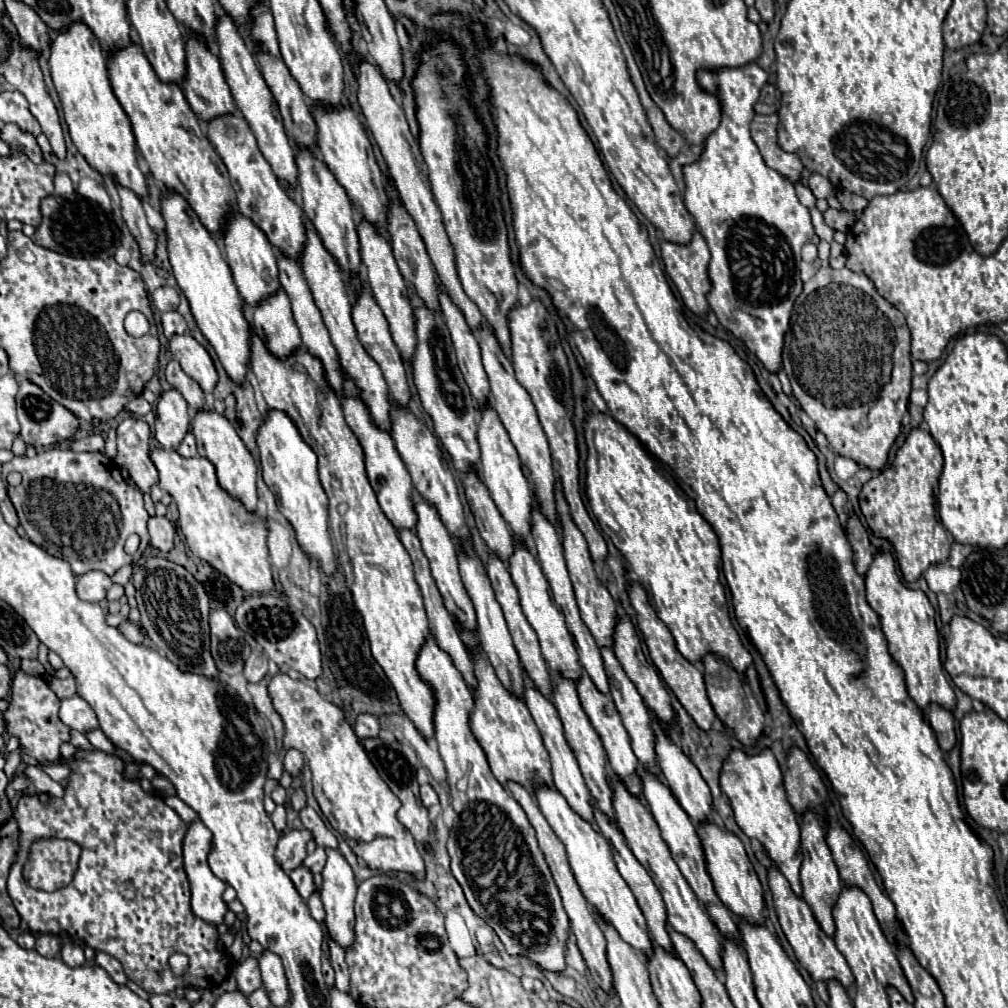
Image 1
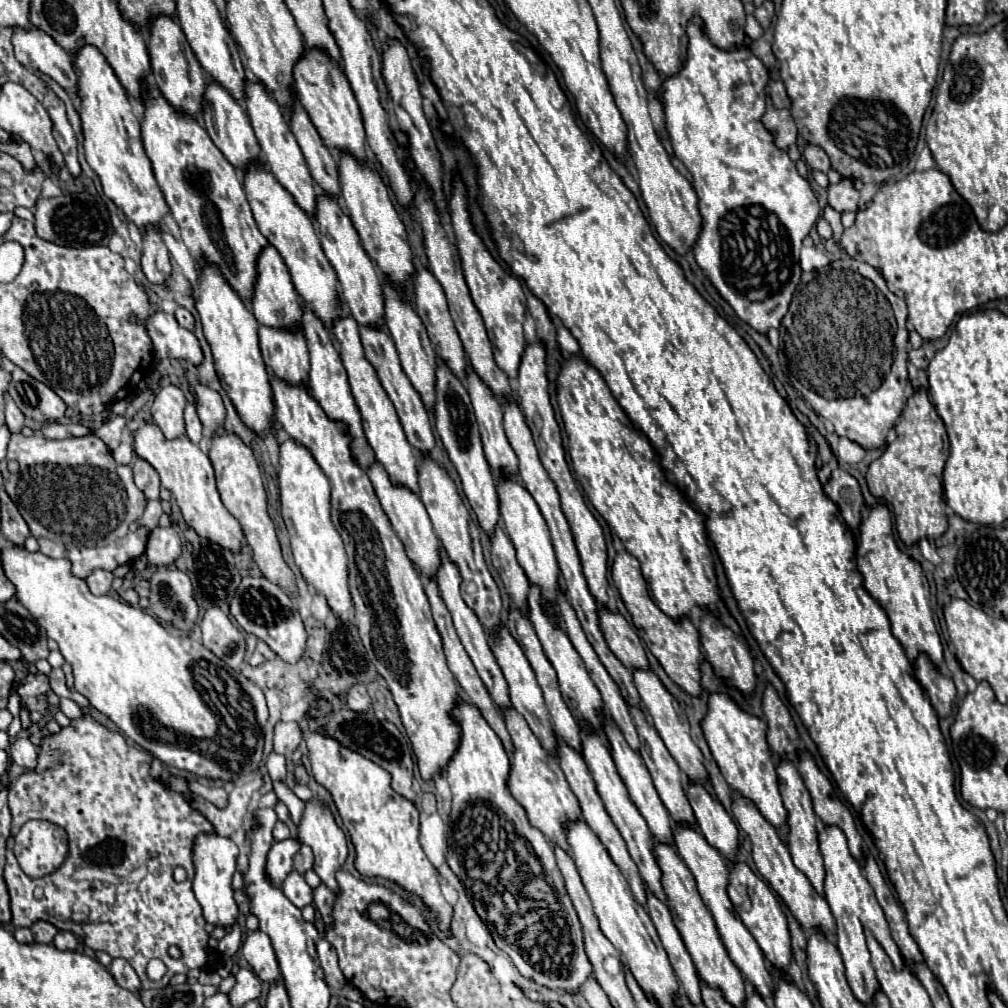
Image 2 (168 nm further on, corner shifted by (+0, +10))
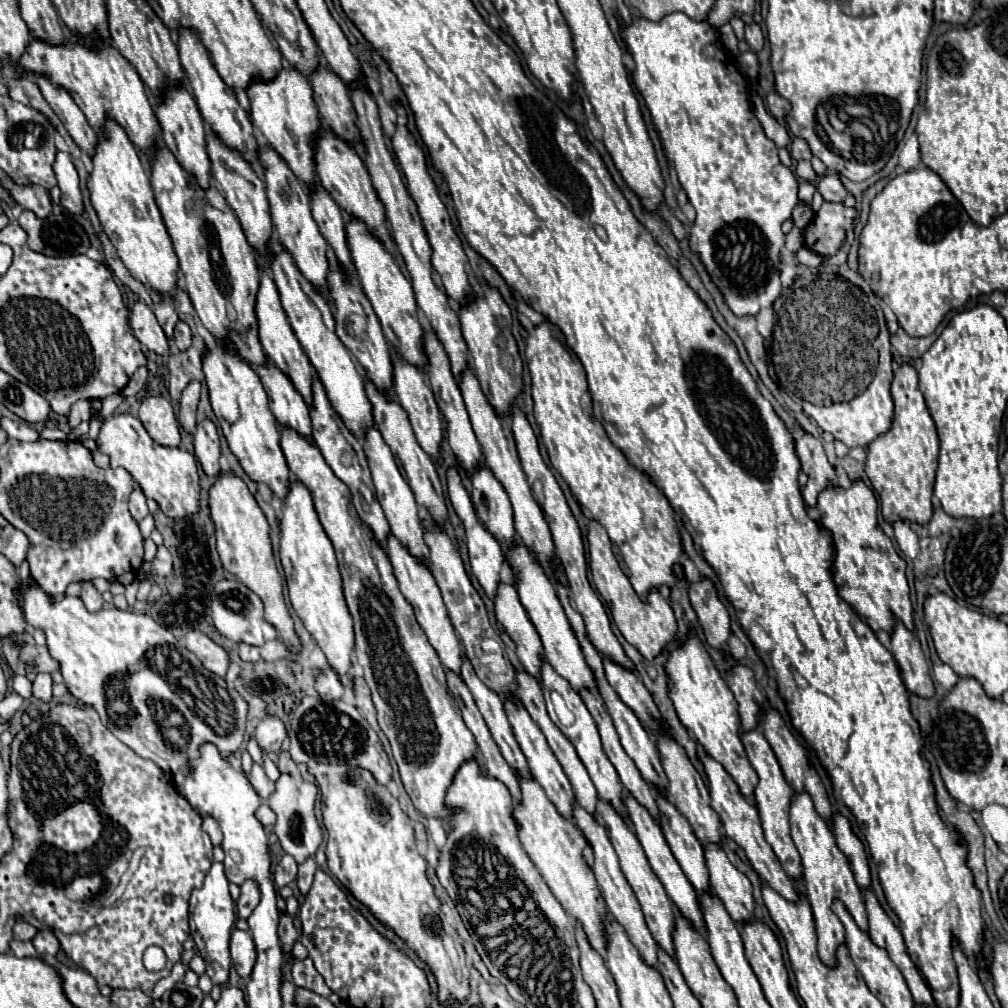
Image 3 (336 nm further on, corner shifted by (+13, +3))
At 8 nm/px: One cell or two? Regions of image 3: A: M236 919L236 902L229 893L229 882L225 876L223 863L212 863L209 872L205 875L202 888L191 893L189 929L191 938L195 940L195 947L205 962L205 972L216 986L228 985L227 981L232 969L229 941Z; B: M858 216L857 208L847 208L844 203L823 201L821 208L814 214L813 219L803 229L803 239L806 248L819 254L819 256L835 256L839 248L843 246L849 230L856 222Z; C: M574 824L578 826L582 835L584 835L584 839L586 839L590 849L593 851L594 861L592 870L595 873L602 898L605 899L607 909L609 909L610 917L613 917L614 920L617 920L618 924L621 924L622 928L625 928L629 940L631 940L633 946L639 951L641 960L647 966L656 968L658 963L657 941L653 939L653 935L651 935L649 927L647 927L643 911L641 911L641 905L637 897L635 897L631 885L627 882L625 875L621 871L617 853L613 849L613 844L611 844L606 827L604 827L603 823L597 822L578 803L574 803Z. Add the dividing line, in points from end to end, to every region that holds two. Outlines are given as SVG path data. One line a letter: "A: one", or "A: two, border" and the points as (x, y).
A: one
B: one
C: one

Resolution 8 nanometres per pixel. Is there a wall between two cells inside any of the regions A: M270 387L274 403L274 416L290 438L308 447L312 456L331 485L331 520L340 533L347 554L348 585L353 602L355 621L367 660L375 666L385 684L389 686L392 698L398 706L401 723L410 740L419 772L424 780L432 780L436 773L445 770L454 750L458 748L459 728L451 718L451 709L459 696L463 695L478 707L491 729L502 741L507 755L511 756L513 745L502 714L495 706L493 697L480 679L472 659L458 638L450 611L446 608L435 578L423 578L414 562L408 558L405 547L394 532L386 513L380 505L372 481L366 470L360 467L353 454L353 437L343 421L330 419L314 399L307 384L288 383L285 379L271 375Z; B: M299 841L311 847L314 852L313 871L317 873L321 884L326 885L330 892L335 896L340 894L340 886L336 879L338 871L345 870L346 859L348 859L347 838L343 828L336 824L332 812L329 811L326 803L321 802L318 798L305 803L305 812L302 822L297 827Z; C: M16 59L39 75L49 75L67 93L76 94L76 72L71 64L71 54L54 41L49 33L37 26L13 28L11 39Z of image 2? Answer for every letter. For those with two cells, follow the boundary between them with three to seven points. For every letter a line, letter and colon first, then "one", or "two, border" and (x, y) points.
A: two, border (424, 579), (423, 591), (442, 643), (446, 664), (462, 694)
B: one
C: one

